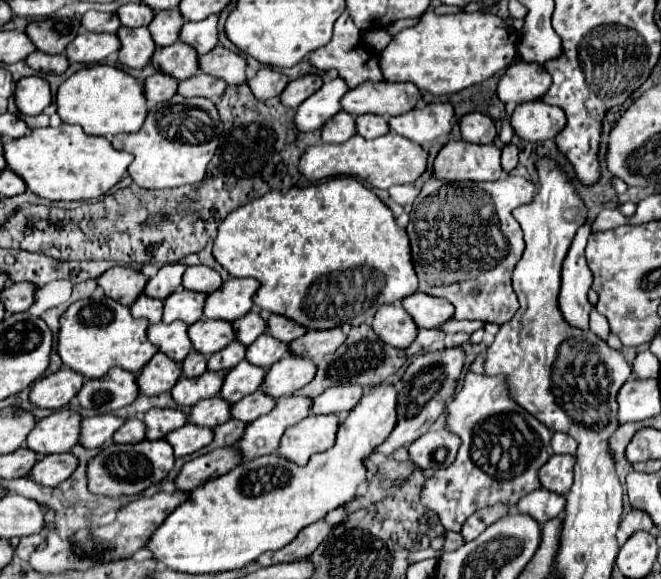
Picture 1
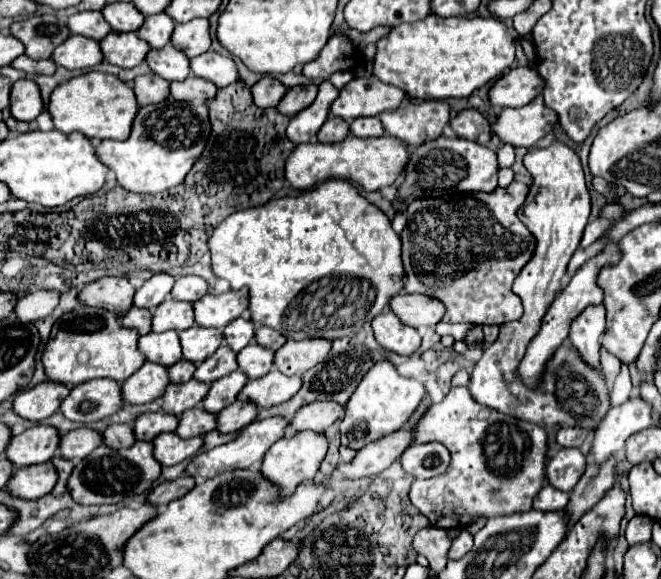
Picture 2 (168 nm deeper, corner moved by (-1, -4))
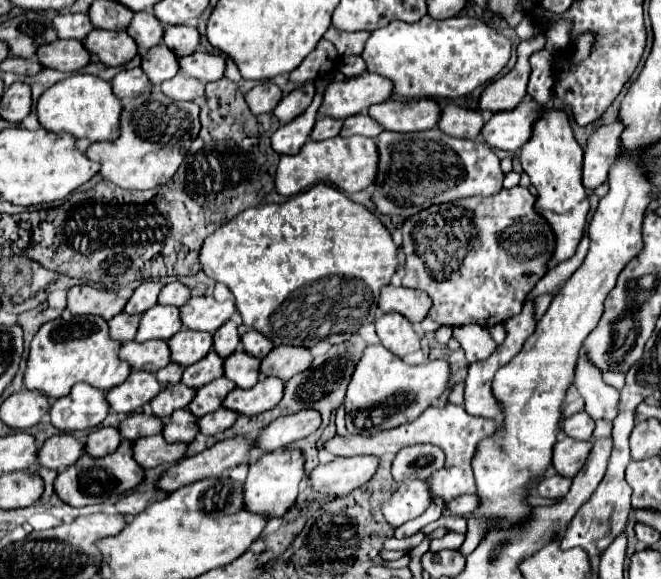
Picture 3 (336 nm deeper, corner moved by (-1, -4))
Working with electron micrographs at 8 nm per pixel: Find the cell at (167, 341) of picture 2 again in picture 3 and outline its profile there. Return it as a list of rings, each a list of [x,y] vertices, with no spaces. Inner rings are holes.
[[[151,339],[145,343],[137,343],[137,341],[129,341],[121,345],[119,357],[123,361],[129,361],[133,369],[143,369],[143,371],[159,371],[161,367],[171,363],[171,351],[167,341],[163,339]]]

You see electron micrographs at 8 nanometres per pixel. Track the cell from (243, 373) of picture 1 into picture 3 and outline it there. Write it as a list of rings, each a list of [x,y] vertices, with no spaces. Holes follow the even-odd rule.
[[[219,377],[213,383],[207,383],[205,387],[201,387],[197,391],[197,397],[189,403],[189,411],[193,411],[197,417],[203,417],[211,411],[217,411],[221,407],[221,399],[225,399],[225,395],[229,391],[233,391],[237,385],[231,379]]]

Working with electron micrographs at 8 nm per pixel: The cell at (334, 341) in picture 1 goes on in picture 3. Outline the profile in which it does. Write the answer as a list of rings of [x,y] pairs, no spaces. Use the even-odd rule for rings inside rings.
[[[275,347],[269,355],[263,357],[261,363],[261,375],[279,377],[283,381],[289,381],[293,375],[305,371],[311,367],[313,357],[307,347]]]

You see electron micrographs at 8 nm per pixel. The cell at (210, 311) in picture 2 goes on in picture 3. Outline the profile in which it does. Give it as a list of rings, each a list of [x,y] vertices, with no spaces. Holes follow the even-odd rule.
[[[193,297],[181,307],[183,327],[215,333],[235,313],[233,301],[215,301],[213,297]]]

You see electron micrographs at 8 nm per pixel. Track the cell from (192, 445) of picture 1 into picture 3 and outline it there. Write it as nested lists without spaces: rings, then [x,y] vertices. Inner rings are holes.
[[[151,435],[133,443],[133,457],[145,469],[153,469],[161,463],[177,463],[187,453],[187,443],[167,443],[163,435]]]

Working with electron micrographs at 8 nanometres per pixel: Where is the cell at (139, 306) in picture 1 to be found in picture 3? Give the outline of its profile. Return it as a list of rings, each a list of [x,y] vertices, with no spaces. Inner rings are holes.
[[[119,313],[109,321],[109,335],[113,339],[119,339],[119,341],[133,341],[137,335],[139,321],[141,321],[139,315]]]

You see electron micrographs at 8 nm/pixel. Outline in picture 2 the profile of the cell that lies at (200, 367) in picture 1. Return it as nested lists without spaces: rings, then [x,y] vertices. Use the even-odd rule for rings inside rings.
[[[181,359],[175,365],[167,367],[167,371],[169,371],[169,381],[171,383],[185,383],[185,381],[189,381],[193,377],[195,365],[189,363],[189,361],[185,361],[185,359]]]

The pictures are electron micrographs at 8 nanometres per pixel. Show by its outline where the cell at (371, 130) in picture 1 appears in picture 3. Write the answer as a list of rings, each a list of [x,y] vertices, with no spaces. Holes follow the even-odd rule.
[[[359,113],[359,115],[353,115],[353,117],[343,121],[341,135],[343,137],[351,137],[351,135],[377,137],[381,131],[383,131],[383,127],[375,119],[371,119],[367,113]]]

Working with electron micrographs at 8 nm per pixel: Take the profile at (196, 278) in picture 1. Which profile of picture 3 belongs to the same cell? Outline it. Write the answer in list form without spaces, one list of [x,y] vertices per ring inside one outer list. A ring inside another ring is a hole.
[[[173,281],[173,283],[167,283],[161,293],[159,293],[159,303],[161,305],[175,305],[175,307],[181,307],[185,305],[187,301],[191,299],[191,289],[179,281]]]

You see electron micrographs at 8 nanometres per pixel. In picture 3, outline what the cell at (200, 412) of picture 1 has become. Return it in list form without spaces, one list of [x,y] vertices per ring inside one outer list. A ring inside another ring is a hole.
[[[181,409],[175,411],[171,415],[171,419],[165,421],[165,429],[163,429],[163,437],[169,443],[191,443],[197,437],[197,417],[189,411],[189,409]]]

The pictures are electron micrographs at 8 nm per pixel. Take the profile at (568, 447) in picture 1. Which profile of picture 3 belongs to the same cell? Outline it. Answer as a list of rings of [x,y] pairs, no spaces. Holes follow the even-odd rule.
[[[575,413],[563,421],[565,435],[577,441],[589,441],[593,437],[593,429],[595,429],[595,421],[587,413]]]

